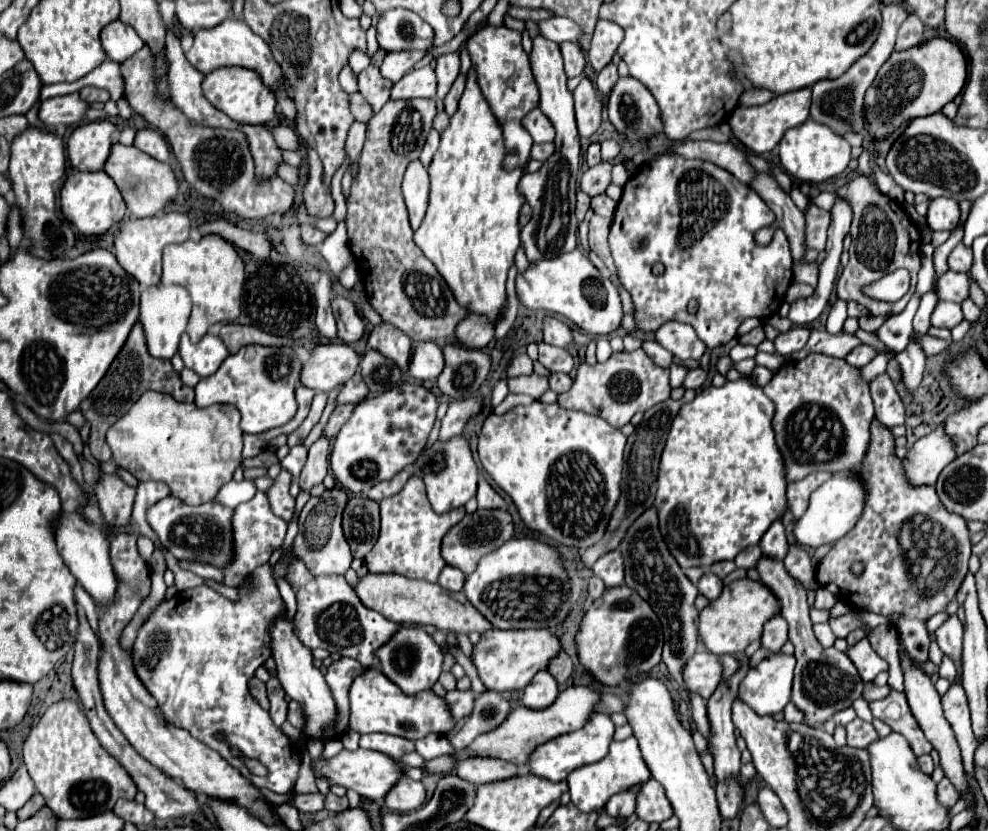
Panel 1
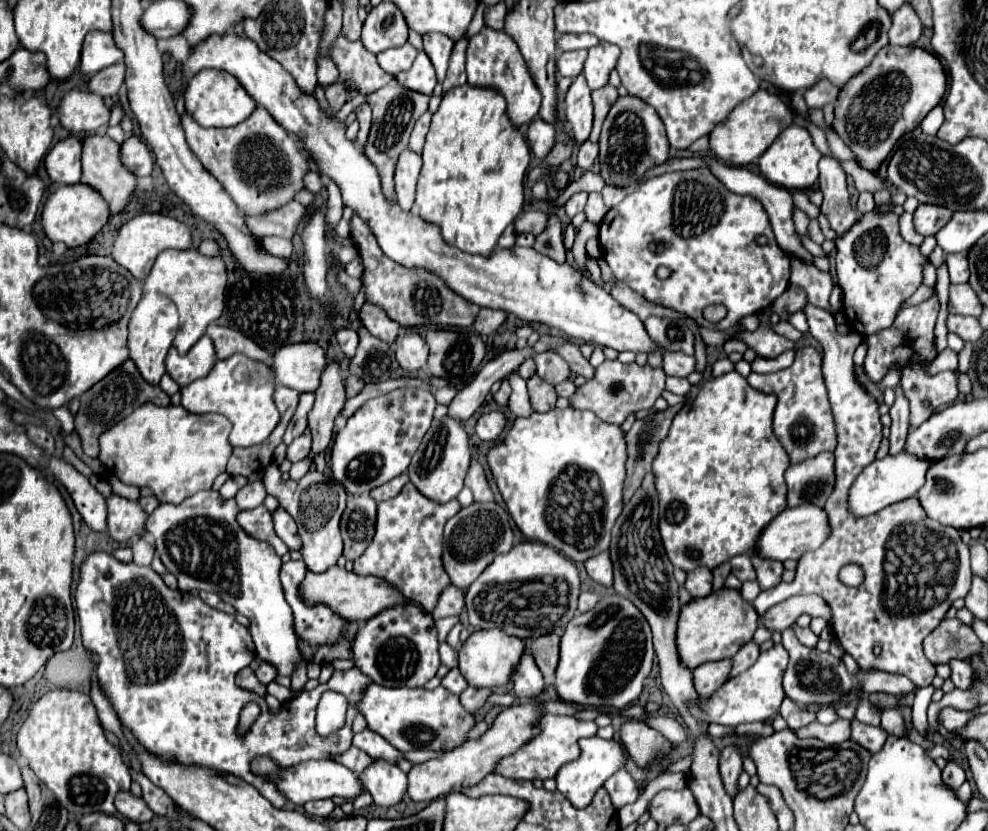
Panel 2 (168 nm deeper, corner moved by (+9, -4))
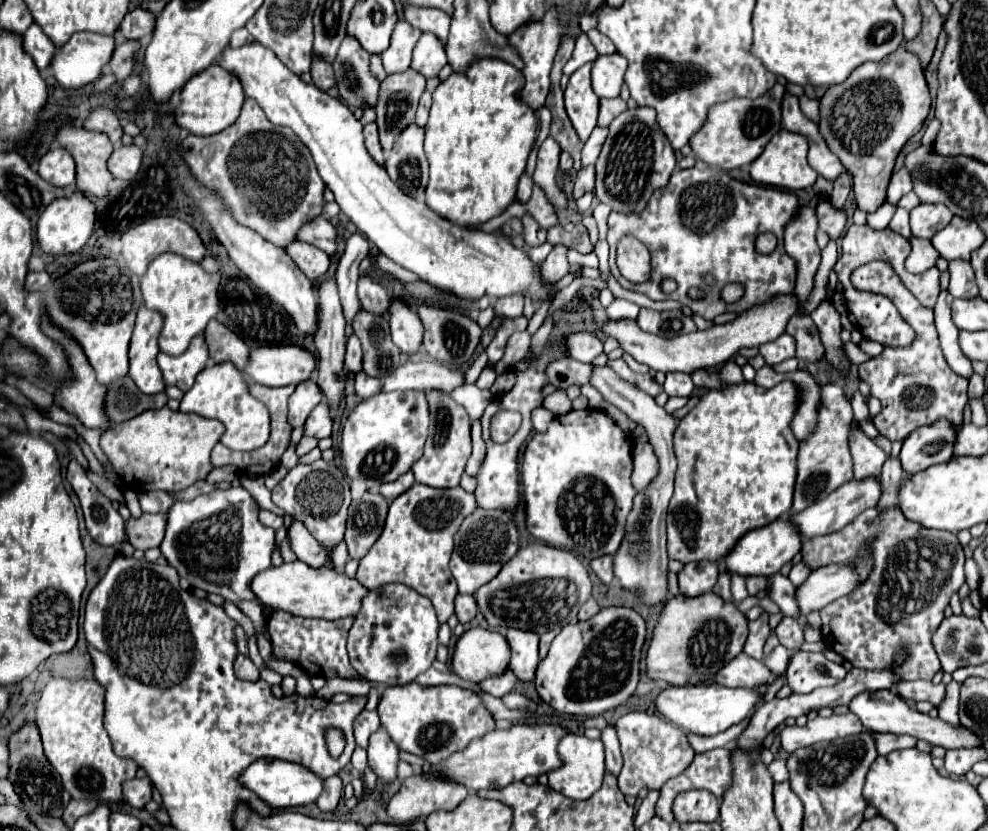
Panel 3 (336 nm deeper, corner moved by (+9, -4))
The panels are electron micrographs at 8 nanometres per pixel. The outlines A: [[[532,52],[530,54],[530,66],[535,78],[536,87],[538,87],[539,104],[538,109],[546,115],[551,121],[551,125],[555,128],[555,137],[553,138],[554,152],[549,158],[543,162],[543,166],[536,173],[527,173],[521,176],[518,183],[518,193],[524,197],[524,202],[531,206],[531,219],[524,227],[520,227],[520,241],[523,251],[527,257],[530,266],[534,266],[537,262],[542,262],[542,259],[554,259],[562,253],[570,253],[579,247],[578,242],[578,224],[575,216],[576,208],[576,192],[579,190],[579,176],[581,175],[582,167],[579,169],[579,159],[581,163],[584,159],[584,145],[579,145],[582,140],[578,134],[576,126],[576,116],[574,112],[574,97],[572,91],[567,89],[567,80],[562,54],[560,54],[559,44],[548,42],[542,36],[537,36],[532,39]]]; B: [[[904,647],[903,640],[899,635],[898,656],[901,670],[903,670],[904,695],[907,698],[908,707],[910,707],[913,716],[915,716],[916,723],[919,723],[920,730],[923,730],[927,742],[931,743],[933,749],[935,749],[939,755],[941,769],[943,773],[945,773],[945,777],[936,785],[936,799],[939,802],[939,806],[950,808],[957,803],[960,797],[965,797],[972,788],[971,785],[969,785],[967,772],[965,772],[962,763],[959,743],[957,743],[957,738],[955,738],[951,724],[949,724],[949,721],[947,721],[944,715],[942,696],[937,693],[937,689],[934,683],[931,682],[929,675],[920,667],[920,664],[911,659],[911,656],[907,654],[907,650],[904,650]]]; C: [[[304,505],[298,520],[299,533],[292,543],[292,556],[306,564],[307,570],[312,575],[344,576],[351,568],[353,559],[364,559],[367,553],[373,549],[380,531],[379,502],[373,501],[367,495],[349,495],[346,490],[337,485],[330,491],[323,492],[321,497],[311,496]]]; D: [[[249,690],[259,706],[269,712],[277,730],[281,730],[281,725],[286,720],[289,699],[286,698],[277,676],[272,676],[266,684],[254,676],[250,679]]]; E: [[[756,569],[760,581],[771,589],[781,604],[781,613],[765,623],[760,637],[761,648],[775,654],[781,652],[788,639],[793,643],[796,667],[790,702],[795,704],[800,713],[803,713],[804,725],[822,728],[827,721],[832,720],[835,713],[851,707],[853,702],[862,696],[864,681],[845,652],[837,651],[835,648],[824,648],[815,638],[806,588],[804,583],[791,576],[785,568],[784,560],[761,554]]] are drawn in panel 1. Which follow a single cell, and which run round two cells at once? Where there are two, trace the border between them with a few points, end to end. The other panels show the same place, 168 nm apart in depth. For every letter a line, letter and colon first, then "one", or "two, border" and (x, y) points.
A: one
B: two, border (946, 777), (953, 787), (960, 796)
C: two, border (349, 495), (341, 513), (341, 528), (344, 539), (348, 543), (350, 553), (354, 558)
D: two, border (266, 684), (265, 689), (269, 701), (268, 710)
E: two, border (779, 614), (786, 620), (788, 638)

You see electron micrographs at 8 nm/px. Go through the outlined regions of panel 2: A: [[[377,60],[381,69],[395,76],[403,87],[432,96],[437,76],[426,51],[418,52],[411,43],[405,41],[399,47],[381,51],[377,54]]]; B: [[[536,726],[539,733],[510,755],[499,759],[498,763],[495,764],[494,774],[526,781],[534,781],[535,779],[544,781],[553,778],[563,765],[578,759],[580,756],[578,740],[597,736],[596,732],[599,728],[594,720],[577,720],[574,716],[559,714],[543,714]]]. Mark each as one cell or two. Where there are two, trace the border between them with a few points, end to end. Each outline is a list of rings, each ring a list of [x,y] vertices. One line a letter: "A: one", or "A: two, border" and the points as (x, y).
A: two, border (419, 52), (407, 69), (394, 75)
B: one

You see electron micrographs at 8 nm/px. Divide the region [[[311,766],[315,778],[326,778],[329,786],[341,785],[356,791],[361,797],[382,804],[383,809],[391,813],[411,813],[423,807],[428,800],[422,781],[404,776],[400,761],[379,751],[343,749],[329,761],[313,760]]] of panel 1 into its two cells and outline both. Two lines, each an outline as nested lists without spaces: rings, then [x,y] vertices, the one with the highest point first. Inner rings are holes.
[[[361,748],[356,750],[343,749],[338,755],[329,758],[329,761],[313,760],[311,766],[314,777],[326,778],[329,786],[341,785],[347,790],[356,791],[361,797],[371,799],[371,801],[382,805],[387,793],[404,776],[400,761],[392,759],[389,755],[379,753],[379,751]]]
[[[403,776],[384,799],[383,809],[391,813],[411,813],[423,807],[428,800],[421,780]]]

